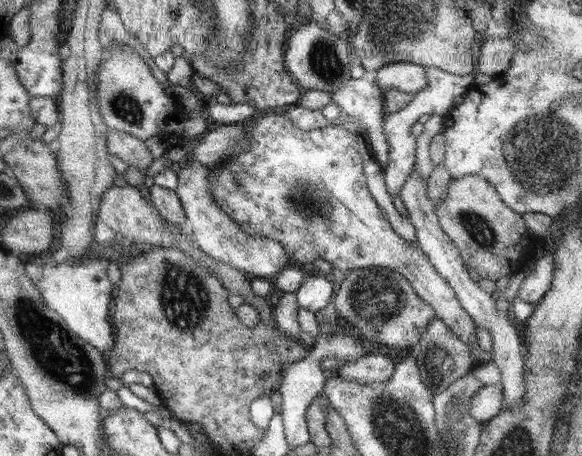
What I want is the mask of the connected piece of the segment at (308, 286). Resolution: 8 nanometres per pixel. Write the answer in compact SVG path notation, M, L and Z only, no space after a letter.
M315 276L313 278L307 277L294 293L301 308L315 313L331 302L333 290L335 290L335 286L332 277Z

